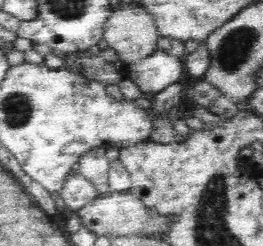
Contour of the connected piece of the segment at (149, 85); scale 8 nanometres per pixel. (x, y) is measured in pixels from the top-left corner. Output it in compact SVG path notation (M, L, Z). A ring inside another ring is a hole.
M155 50L137 62L125 64L125 78L139 87L144 96L150 97L178 84L183 76L184 65L165 50Z

